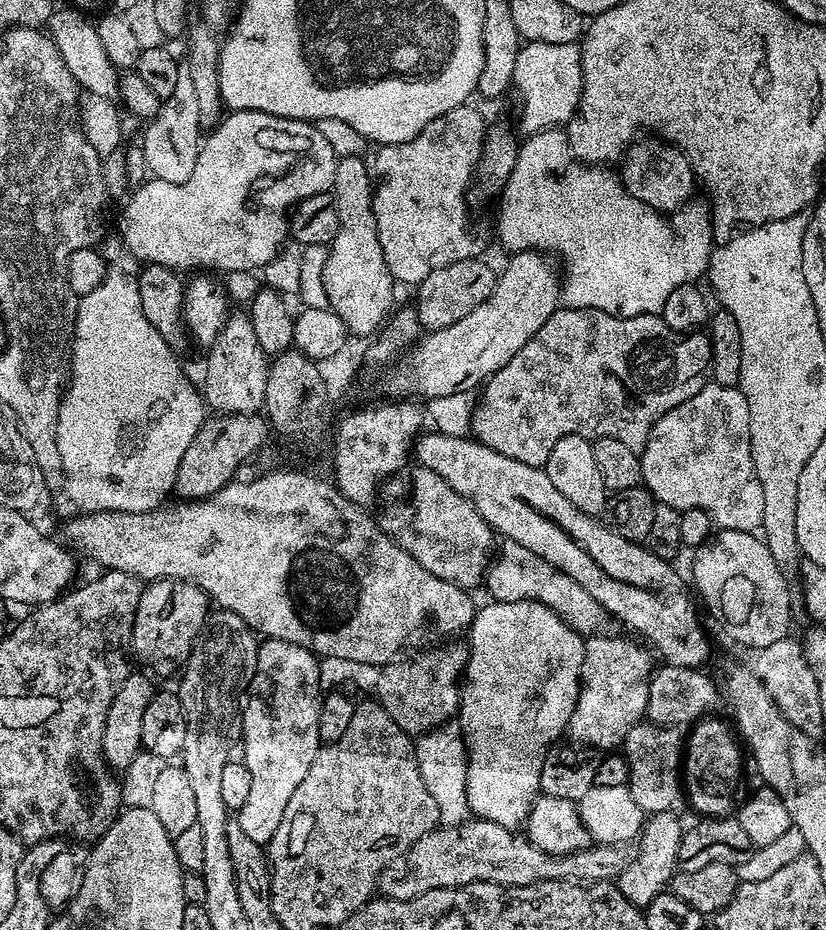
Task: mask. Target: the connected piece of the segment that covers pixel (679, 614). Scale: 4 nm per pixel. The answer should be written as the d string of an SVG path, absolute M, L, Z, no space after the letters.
M428 431L414 445L415 463L434 470L446 486L458 490L482 514L493 533L500 535L501 532L504 540L526 546L538 558L546 558L546 562L570 574L574 582L590 590L610 616L636 632L644 632L643 639L660 651L664 664L687 668L704 666L712 644L692 605L694 596L689 585L686 580L684 585L683 578L669 561L658 558L643 543L622 538L597 517L578 510L578 506L554 490L554 482L550 482L543 468L514 462L514 458L490 450L490 446L475 438Z

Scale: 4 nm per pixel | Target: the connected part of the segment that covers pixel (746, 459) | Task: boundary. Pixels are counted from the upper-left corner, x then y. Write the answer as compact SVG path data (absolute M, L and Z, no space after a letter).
M709 382L682 406L674 406L654 426L640 453L644 475L643 487L651 492L657 504L678 509L697 508L710 514L713 525L720 530L756 532L762 529L762 482L758 482L754 454L750 450L750 406L739 387L731 388Z

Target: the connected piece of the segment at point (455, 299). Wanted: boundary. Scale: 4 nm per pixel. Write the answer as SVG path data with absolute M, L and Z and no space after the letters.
M484 258L454 262L450 266L442 266L430 273L415 289L414 307L416 318L421 329L433 332L450 326L450 322L458 322L458 318L466 318L470 310L482 306L486 298L490 298L492 288L496 284L498 272L484 261Z

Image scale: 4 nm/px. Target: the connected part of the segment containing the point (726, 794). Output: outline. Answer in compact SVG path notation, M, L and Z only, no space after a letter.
M705 718L691 725L686 736L686 747L682 753L682 784L686 789L686 800L692 803L692 808L704 818L724 818L732 808L732 799L736 796L736 787L740 784L740 744L737 733L731 727L727 728L720 718Z

